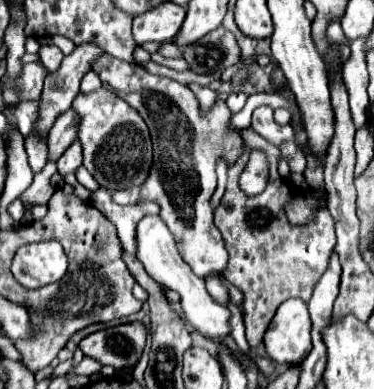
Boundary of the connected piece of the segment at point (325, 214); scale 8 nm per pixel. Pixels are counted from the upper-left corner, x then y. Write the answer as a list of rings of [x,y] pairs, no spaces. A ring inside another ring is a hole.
[[[244,129],[242,137],[246,137],[246,145],[250,145],[250,149],[258,149],[266,153],[270,165],[268,185],[264,193],[256,197],[248,197],[238,187],[238,177],[248,163],[248,153],[246,157],[240,157],[238,165],[234,165],[234,169],[228,169],[226,193],[218,209],[214,211],[214,225],[220,229],[226,249],[230,253],[228,265],[222,273],[244,295],[242,311],[246,323],[246,339],[250,347],[256,347],[262,343],[268,323],[272,321],[276,309],[284,301],[292,297],[300,297],[302,301],[310,299],[314,285],[318,283],[320,275],[326,271],[328,259],[336,245],[336,235],[334,235],[336,221],[328,209],[318,209],[314,211],[316,219],[308,221],[306,225],[292,225],[286,215],[286,203],[292,197],[292,189],[288,181],[278,175],[276,169],[280,159],[280,149],[274,149],[274,145],[262,141],[262,137],[258,137],[258,133],[254,133],[252,129]]]

